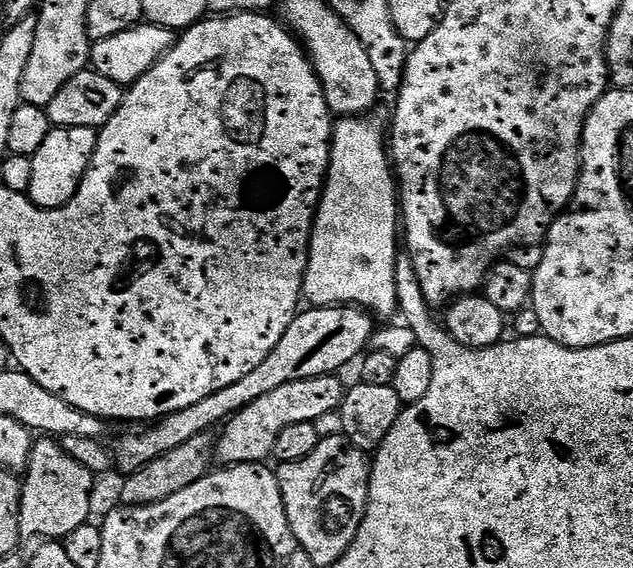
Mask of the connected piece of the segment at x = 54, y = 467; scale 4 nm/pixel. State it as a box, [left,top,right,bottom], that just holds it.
[21,437,96,541]

